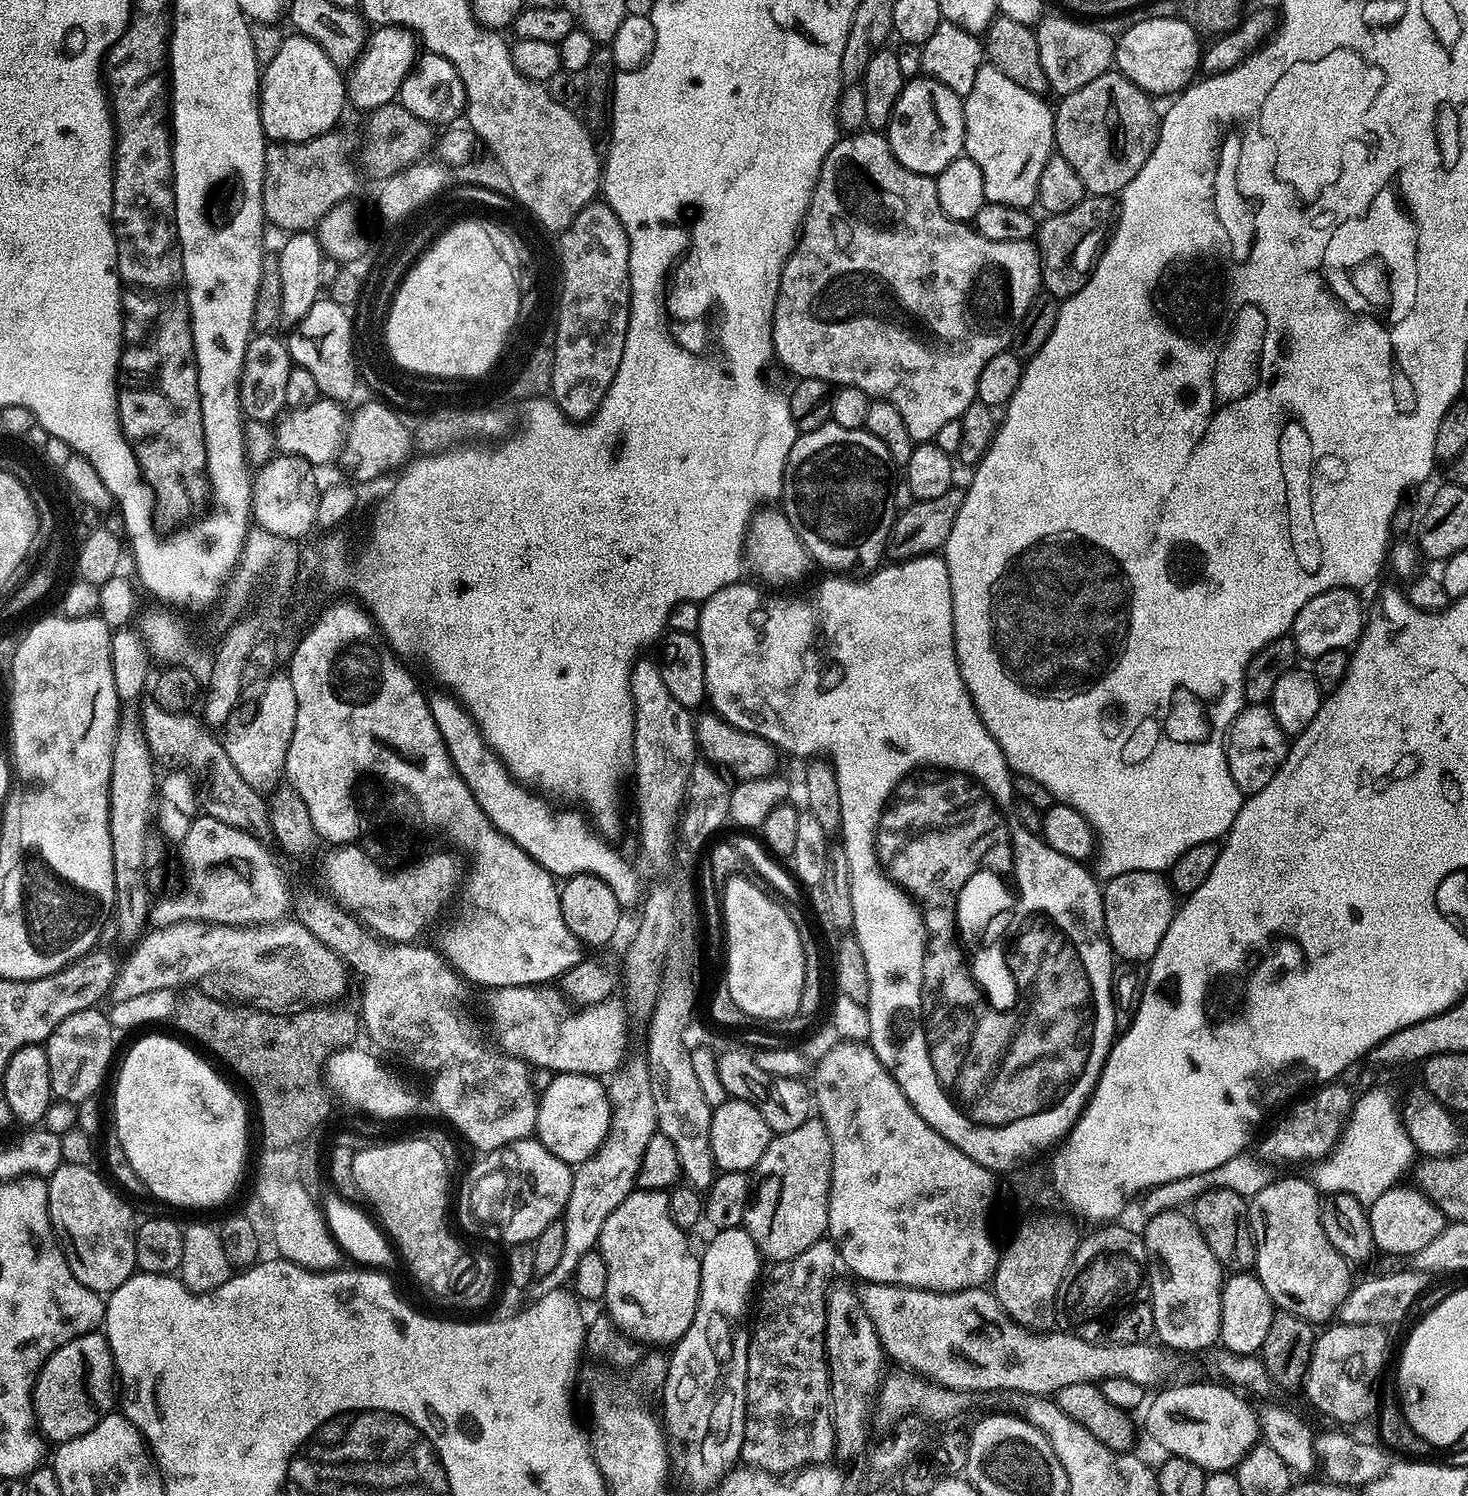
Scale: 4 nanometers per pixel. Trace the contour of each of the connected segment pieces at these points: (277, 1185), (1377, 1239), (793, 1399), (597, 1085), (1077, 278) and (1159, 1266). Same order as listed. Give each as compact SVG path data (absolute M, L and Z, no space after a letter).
M280 1178L262 1182L262 1196L274 1218L282 1258L313 1272L333 1271L341 1265L342 1251L326 1224L323 1209L309 1192L306 1184L296 1186Z
M1397 1186L1378 1194L1378 1202L1367 1205L1368 1221L1376 1248L1381 1253L1397 1258L1410 1258L1422 1246L1434 1242L1446 1226L1444 1211L1419 1187Z
M825 1238L814 1242L810 1250L802 1250L789 1260L781 1260L775 1265L772 1272L772 1281L763 1288L758 1296L760 1309L754 1312L754 1327L750 1332L748 1342L748 1381L746 1382L746 1394L748 1405L744 1411L744 1445L740 1451L740 1460L745 1465L753 1468L762 1468L773 1474L792 1474L801 1468L814 1464L823 1464L833 1459L836 1450L836 1431L832 1425L832 1395L830 1394L830 1382L828 1381L828 1362L824 1355L824 1335L826 1334L826 1298L828 1297L828 1285L833 1279L832 1267L838 1264L838 1248L831 1239Z
M561 1072L553 1075L551 1079L552 1081L542 1088L538 1096L540 1106L534 1136L546 1146L546 1150L550 1150L550 1154L554 1154L569 1166L575 1166L595 1155L603 1146L604 1139L608 1137L608 1131L612 1126L612 1099L608 1096L605 1081L595 1076Z
M1085 195L1074 210L1066 210L1062 214L1048 214L1038 224L1038 231L1034 237L1037 252L1040 253L1040 278L1042 288L1057 298L1072 298L1078 290L1082 290L1085 280L1088 279L1106 241L1110 235L1110 229L1114 224L1114 204L1109 197Z
M1187 1211L1163 1212L1147 1217L1146 1223L1148 1225L1142 1228L1142 1235L1148 1251L1155 1335L1160 1335L1159 1343L1169 1350L1180 1354L1203 1353L1220 1339L1225 1269L1218 1258L1214 1258L1214 1250L1206 1246L1206 1238L1202 1238L1198 1226Z

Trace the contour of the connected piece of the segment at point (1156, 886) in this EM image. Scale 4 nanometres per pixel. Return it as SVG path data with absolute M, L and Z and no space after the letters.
M1134 870L1111 877L1102 891L1104 934L1113 953L1121 961L1151 961L1158 946L1162 946L1162 938L1166 938L1166 930L1170 930L1170 922L1178 907L1171 883L1159 872Z

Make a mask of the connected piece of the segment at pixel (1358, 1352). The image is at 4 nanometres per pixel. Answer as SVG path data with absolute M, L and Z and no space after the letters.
M1333 1323L1325 1327L1316 1337L1316 1343L1312 1346L1308 1369L1302 1381L1302 1389L1308 1395L1308 1400L1324 1416L1337 1420L1337 1425L1356 1424L1373 1415L1378 1408L1378 1388L1376 1383L1384 1372L1384 1359L1388 1356L1388 1332L1378 1325L1354 1325Z

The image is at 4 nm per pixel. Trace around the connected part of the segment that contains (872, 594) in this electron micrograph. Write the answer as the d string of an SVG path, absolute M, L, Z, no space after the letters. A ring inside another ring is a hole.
M927 554L911 556L899 562L888 562L883 566L869 571L861 580L851 580L848 574L828 574L824 581L817 586L813 592L808 592L805 596L784 596L788 594L776 594L780 596L760 596L760 592L752 584L744 584L745 582L737 582L726 586L722 590L718 590L718 594L714 594L710 599L700 604L700 630L699 638L702 646L702 654L706 662L706 686L708 687L707 703L711 705L717 716L722 717L726 722L730 722L735 728L741 728L747 732L752 732L756 736L761 736L764 740L772 741L772 745L779 749L781 753L789 752L792 756L804 756L807 752L820 752L823 748L829 748L832 751L830 763L832 769L836 771L836 776L844 776L844 797L838 794L841 800L896 800L897 806L893 806L892 811L882 820L888 820L888 824L884 825L884 836L896 836L896 832L892 832L892 828L900 828L900 824L904 824L904 828L908 828L908 820L904 820L904 812L908 812L908 804L915 804L912 812L924 815L924 828L928 828L928 812L940 812L940 824L944 824L944 820L948 820L948 825L952 824L984 824L984 828L988 828L988 824L1000 824L1000 816L996 816L996 808L992 808L992 804L988 804L988 800L1014 800L1014 773L1008 767L1008 759L1004 757L1004 751L996 739L990 734L990 730L986 728L982 718L966 688L966 682L962 680L960 673L960 663L956 657L956 643L954 642L954 634L951 628L954 626L954 614L952 613L952 595L950 594L950 574L948 567L944 561L943 555ZM917 612L918 615L924 616L928 612L928 620L932 624L936 624L944 628L944 636L928 636L928 632L924 628L920 628L920 624L916 620L912 620L912 615ZM896 812L900 812L900 820L892 820L892 816L896 816Z

